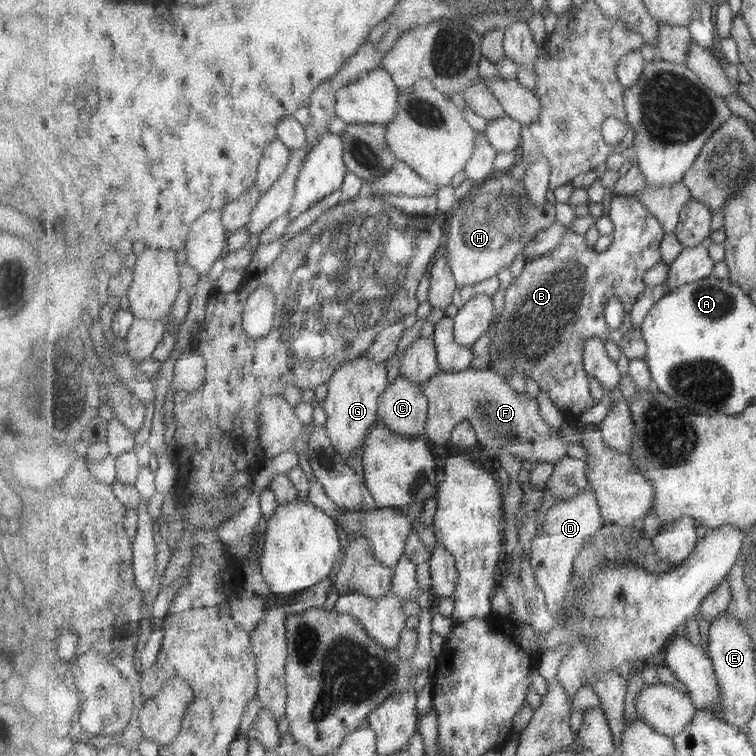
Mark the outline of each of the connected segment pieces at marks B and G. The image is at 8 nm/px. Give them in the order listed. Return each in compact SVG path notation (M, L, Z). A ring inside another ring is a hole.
M614 195L610 204L610 212L608 214L610 220L615 226L614 239L611 245L606 251L602 253L597 252L588 245L588 239L586 235L579 234L577 231L573 231L571 226L565 230L565 234L561 238L559 244L545 252L545 254L527 262L522 272L513 279L509 287L505 289L503 309L499 313L498 323L495 324L493 334L491 336L491 342L489 345L489 368L493 368L497 374L503 376L508 380L511 378L512 374L525 374L527 377L536 381L540 386L540 390L547 393L551 401L561 410L563 414L569 415L569 418L573 416L579 417L581 414L585 413L589 407L593 407L593 398L588 394L589 391L589 374L585 371L584 364L584 349L585 343L587 340L593 337L599 337L605 340L614 341L621 349L629 360L643 359L645 360L649 347L647 347L647 341L643 337L642 327L633 327L633 322L631 322L631 311L635 306L635 302L639 300L640 294L644 293L644 290L647 288L647 283L645 283L645 275L659 263L663 263L663 256L661 256L661 242L663 242L663 236L665 236L665 229L661 221L635 197L633 196L623 196L623 195Z
M369 353L341 366L326 384L328 396L322 406L328 418L326 422L328 436L347 463L352 456L362 456L365 438L379 422L381 394L388 389L389 384L386 362L369 358Z

